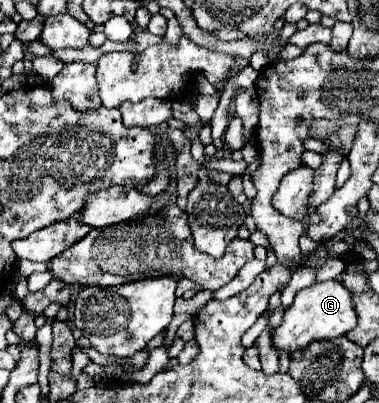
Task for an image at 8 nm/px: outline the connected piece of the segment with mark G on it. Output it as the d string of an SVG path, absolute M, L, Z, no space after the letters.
M327 280L327 282L319 282L297 292L293 306L285 310L281 326L273 330L271 344L279 354L281 352L291 354L291 352L307 348L307 344L315 340L339 338L347 334L351 328L355 328L355 324L357 324L357 314L353 310L353 300L351 300L349 290L337 280Z

